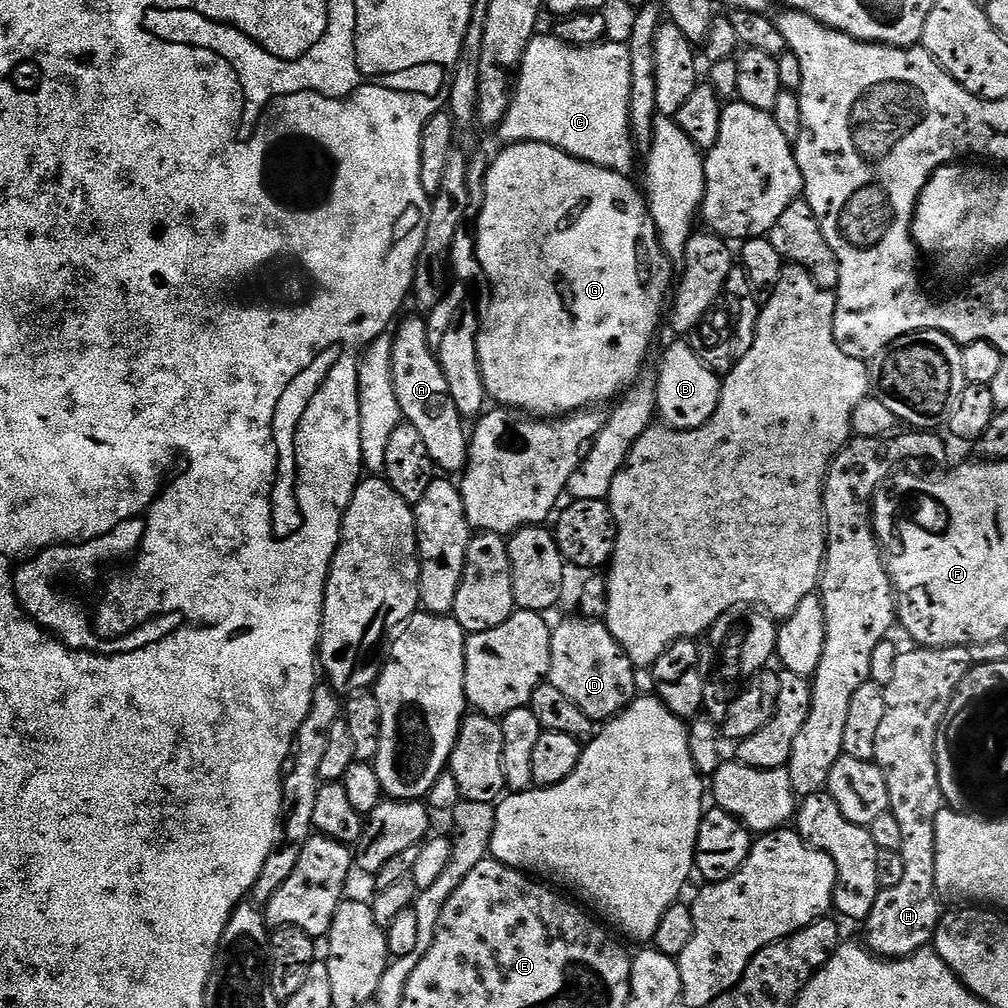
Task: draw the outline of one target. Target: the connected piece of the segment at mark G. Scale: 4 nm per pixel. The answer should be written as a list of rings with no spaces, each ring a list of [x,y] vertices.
[[[542,142],[509,143],[496,157],[491,157],[484,179],[484,203],[479,205],[480,217],[474,221],[474,227],[480,271],[483,279],[488,279],[492,287],[492,301],[488,304],[488,313],[483,313],[478,334],[478,358],[486,390],[497,405],[537,418],[555,418],[600,406],[603,400],[615,401],[639,381],[645,367],[644,359],[652,348],[652,339],[656,331],[662,328],[670,304],[670,285],[673,280],[672,272],[668,269],[670,261],[660,244],[660,235],[656,232],[656,223],[645,193],[641,189],[639,192],[628,179],[623,172],[579,160]]]

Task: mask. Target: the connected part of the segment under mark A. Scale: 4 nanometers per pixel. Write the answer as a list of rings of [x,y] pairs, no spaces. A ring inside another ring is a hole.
[[[422,315],[412,316],[400,329],[394,332],[394,354],[392,355],[392,373],[394,374],[394,394],[398,394],[398,406],[400,415],[410,426],[418,429],[418,435],[426,442],[426,450],[430,450],[430,458],[441,473],[463,473],[468,465],[468,441],[469,433],[464,432],[465,417],[460,415],[458,406],[454,406],[454,398],[450,398],[450,385],[446,383],[446,374],[442,374],[442,366],[437,353],[430,342],[428,333],[428,321]]]

